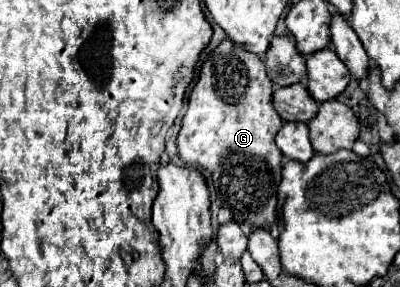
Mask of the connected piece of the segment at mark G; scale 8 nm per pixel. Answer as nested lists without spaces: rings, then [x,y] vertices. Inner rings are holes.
[[[223,40],[205,60],[199,80],[189,96],[189,108],[181,124],[181,132],[177,136],[179,158],[185,166],[195,166],[213,174],[213,184],[217,188],[219,198],[223,200],[223,208],[229,208],[233,214],[233,222],[247,224],[253,228],[271,228],[279,220],[277,212],[277,188],[281,182],[281,150],[275,144],[275,134],[283,126],[281,116],[275,112],[271,104],[273,82],[269,80],[263,60],[255,58],[255,54],[247,54],[241,46],[235,46],[231,40]]]

